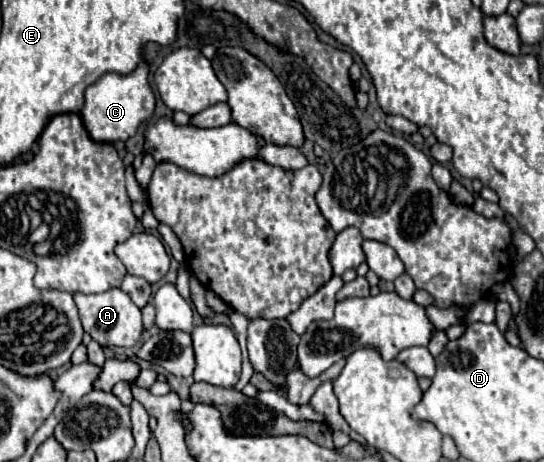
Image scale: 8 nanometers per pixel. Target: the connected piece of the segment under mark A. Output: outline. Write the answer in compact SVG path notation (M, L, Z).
M110 289L98 295L74 293L74 301L80 313L80 321L86 333L92 335L102 347L132 347L138 343L142 335L142 315L140 309L132 303L132 299L122 289Z

